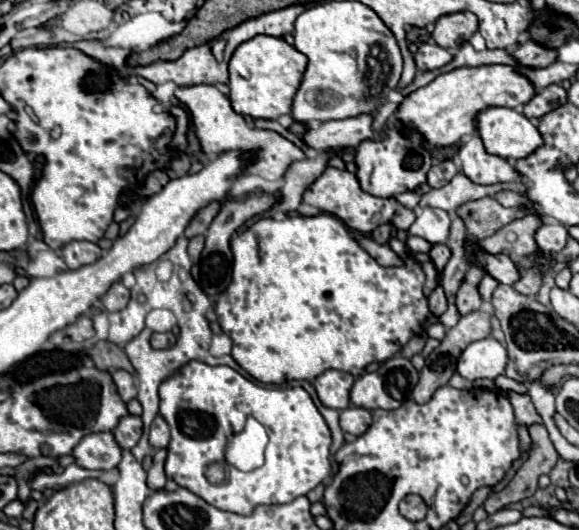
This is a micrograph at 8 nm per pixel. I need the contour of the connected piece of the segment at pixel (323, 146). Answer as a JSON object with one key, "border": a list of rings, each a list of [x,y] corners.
{"border":[[[360,115],[356,119],[326,121],[306,129],[302,141],[306,147],[316,151],[332,151],[344,147],[358,147],[364,139],[374,139],[372,115]]]}

